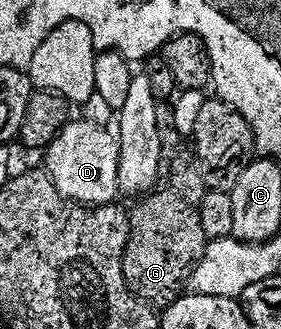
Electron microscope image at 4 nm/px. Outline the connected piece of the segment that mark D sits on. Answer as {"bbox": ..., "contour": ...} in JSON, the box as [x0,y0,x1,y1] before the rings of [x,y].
{"bbox":[45,122,120,206],"contour":[[[68,122],[55,137],[54,142],[45,149],[47,155],[46,175],[57,186],[57,190],[66,200],[75,200],[78,204],[98,206],[116,203],[120,195],[118,186],[119,142],[114,131],[106,132],[95,124],[75,124]]]}

